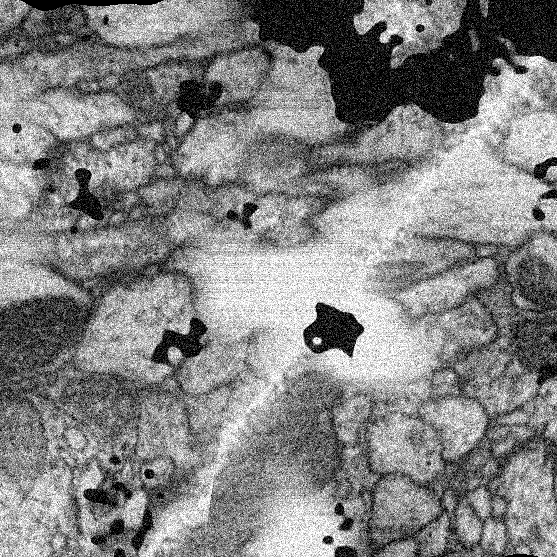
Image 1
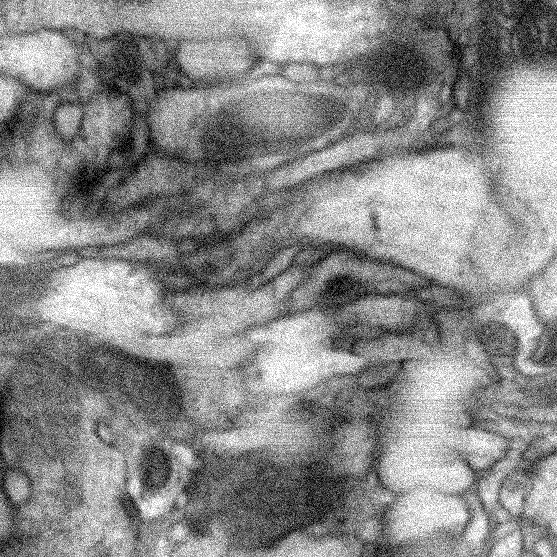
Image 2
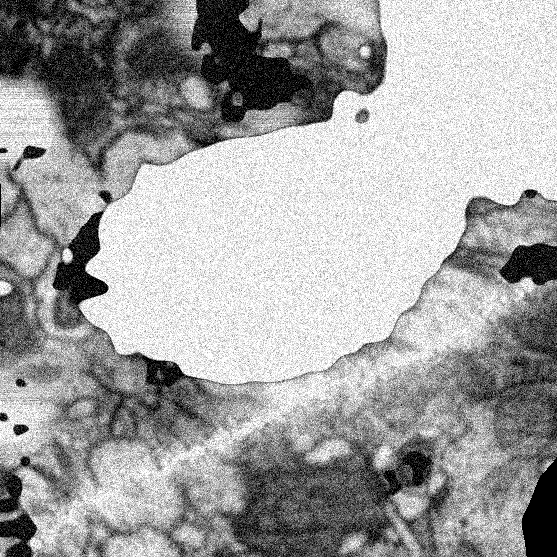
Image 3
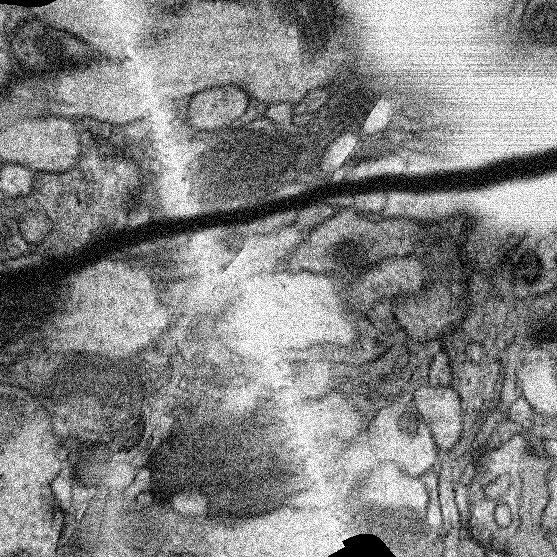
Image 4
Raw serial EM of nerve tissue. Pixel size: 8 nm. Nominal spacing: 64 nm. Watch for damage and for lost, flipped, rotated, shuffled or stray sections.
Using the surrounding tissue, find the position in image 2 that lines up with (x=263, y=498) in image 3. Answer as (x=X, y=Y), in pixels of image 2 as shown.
(x=301, y=468)

